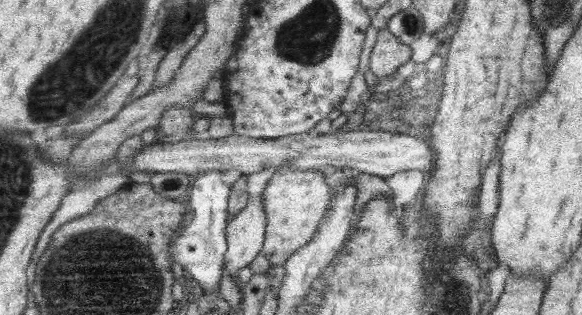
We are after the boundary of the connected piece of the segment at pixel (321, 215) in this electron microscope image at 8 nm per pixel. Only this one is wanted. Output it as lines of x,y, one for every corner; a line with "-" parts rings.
282,166
269,182
268,188
263,194
269,218
263,253
273,262
274,266
285,266
288,260
291,260
291,257
296,255
296,252
310,244
318,235
320,225
325,222
327,215
331,212
336,190
333,190
328,185
326,176
322,171
322,169
303,170
295,166

